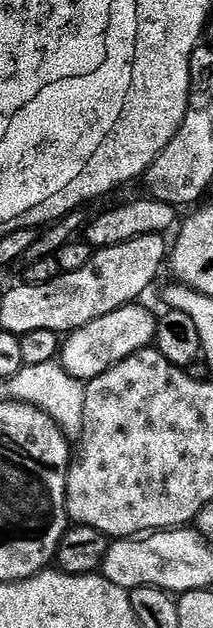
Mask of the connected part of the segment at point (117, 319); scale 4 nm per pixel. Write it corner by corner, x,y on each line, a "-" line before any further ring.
130,304
83,324
83,328
72,331
62,341
59,361
71,377
90,382
95,376
107,372
115,364
127,360
135,352
152,347
157,337
157,314
142,304

